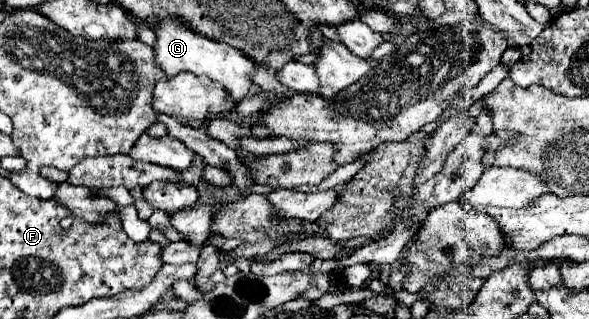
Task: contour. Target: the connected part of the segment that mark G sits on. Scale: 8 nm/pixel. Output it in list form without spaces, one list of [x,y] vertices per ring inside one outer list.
[[[163,18],[163,22],[159,22],[155,26],[155,64],[159,64],[159,68],[165,72],[167,78],[177,76],[179,72],[193,72],[195,76],[207,76],[213,82],[219,82],[227,92],[231,92],[231,96],[241,102],[253,88],[253,80],[249,78],[249,74],[253,74],[253,62],[241,54],[239,50],[231,48],[229,44],[223,42],[215,42],[205,38],[203,34],[191,30],[181,18]]]

